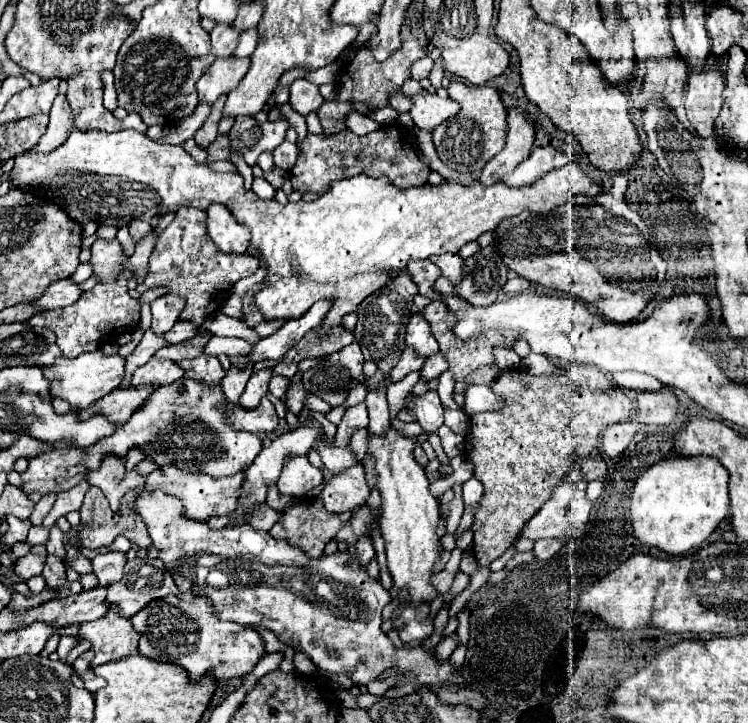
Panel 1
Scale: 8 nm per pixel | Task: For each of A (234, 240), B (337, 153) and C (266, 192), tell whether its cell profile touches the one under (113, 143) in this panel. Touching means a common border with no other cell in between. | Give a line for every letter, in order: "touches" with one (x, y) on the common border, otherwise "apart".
A: touches (233, 216)
B: touches (388, 180)
C: touches (259, 196)

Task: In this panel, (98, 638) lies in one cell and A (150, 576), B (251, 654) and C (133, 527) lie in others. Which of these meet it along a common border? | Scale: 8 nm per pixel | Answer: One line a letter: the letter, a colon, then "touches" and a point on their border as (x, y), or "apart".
A: touches (119, 611)
B: touches (137, 631)
C: apart

